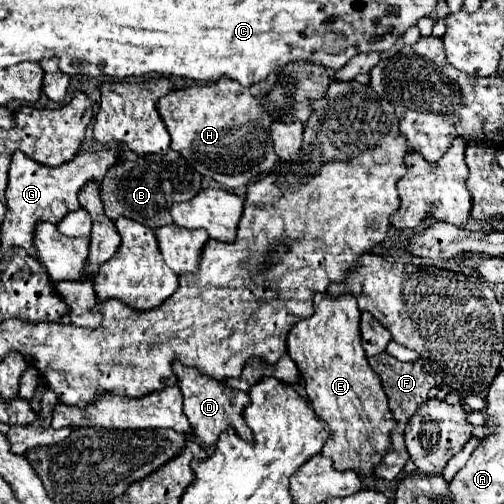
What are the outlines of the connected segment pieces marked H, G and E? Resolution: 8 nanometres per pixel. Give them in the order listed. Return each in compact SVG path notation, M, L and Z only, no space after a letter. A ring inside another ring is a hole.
M291 62L285 68L271 72L265 82L255 84L255 94L251 94L251 88L243 88L231 78L221 78L211 86L193 84L181 90L173 90L157 102L157 110L171 134L171 150L177 150L199 174L211 176L225 190L229 190L245 186L253 182L253 178L259 178L261 174L271 172L277 166L277 154L273 152L273 142L269 138L271 122L305 124L313 114L311 102L325 98L329 84L331 84L329 72L323 66L315 62Z
M103 148L99 152L79 152L73 160L61 164L61 166L43 166L29 158L25 152L17 150L11 160L9 168L9 184L5 190L7 200L7 214L1 226L1 250L7 250L9 246L25 248L27 254L35 256L33 250L33 234L37 220L53 222L57 224L67 212L77 210L77 194L81 188L89 182L101 184L105 172L119 162L121 150L117 148Z
M319 292L315 294L313 316L291 328L287 336L287 352L299 364L315 414L331 430L331 440L325 442L321 454L331 458L337 470L371 474L373 466L381 462L381 454L389 448L393 416L389 414L381 380L369 366L361 346L359 318L361 310L357 308L353 294L341 294L335 298Z

